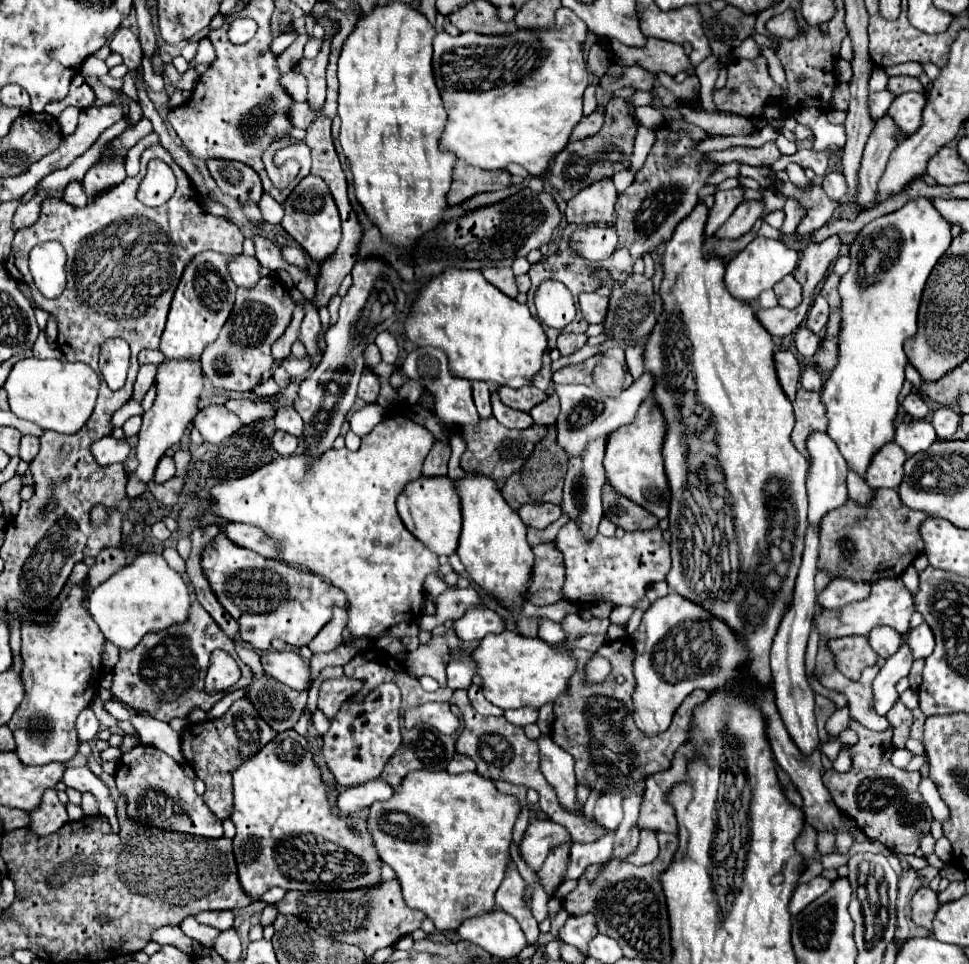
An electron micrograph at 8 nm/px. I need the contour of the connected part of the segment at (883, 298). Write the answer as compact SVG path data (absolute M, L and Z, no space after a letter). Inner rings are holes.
M916 198L900 210L880 216L866 224L850 244L850 270L840 278L840 334L838 334L838 364L824 380L820 400L826 408L828 436L836 442L848 466L860 476L872 460L872 452L888 444L894 434L894 418L898 414L898 394L904 384L904 368L908 364L904 354L904 340L916 334L916 316L924 284L938 262L938 258L952 244L950 224L940 216L928 198Z

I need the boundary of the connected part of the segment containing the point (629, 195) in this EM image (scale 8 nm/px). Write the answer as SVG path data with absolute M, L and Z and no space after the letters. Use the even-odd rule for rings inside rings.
M678 130L674 134L678 138L668 138L668 132L658 132L644 168L636 174L626 192L618 196L618 244L614 254L602 262L602 266L614 274L614 278L626 278L638 258L652 252L660 242L666 242L672 236L678 222L698 204L698 190L708 184L708 178L716 170L722 168L722 164L716 164L698 152L698 142L688 132Z

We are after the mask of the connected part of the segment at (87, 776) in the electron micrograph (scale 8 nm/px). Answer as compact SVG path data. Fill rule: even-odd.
M66 768L64 772L64 784L72 786L80 792L92 792L98 798L98 808L100 808L100 816L108 818L112 830L115 834L119 833L119 823L116 817L116 810L110 798L108 788L100 782L98 776L94 776L88 768Z

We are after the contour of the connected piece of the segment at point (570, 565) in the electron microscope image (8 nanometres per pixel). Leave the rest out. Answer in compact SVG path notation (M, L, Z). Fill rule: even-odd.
M568 522L556 536L556 548L564 558L566 580L562 586L562 598L578 606L612 602L634 606L644 598L646 588L654 582L662 582L670 572L670 546L662 538L660 528L626 532L624 538L602 536L600 532L588 540L576 522Z

